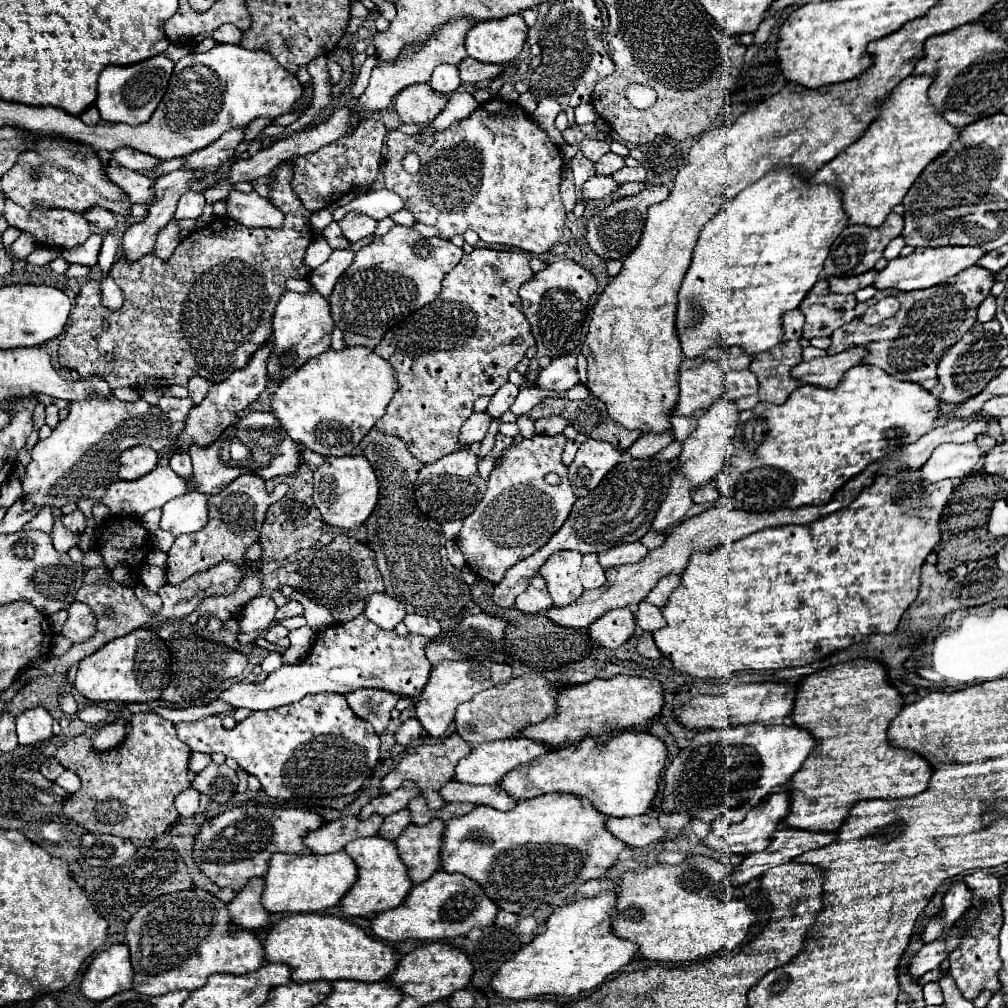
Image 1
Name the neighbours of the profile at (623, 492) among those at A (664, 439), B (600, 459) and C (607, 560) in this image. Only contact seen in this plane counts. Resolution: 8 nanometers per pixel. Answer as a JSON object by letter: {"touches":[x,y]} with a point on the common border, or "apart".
{"A":{"touches":[639,457]},"B":{"touches":[602,479]},"C":{"touches":[618,545]}}

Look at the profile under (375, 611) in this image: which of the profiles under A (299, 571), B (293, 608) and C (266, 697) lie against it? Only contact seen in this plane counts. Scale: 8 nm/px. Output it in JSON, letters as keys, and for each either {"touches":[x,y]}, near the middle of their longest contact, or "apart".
{"A":{"touches":[374,593]},"B":"apart","C":{"touches":[376,623]}}

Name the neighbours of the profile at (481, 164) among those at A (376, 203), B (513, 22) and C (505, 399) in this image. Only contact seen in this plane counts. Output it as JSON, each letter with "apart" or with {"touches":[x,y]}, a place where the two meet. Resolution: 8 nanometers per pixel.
{"A":{"touches":[395,193]},"B":"apart","C":"apart"}

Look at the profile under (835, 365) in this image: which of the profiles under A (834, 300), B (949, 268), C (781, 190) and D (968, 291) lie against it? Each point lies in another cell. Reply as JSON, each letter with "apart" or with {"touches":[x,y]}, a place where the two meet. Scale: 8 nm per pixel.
{"A":"apart","B":"apart","C":"apart","D":{"touches":[849,348]}}

